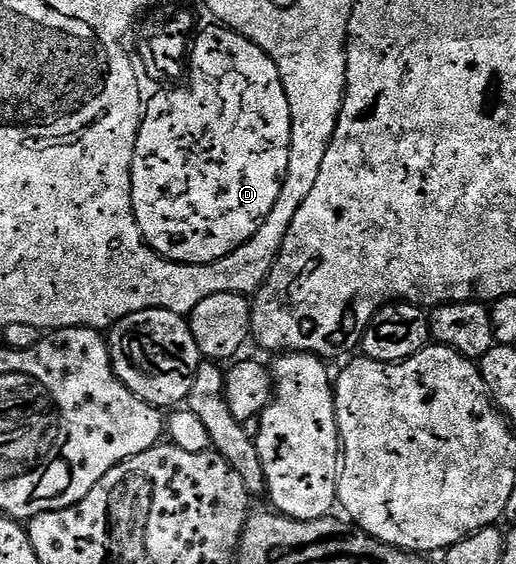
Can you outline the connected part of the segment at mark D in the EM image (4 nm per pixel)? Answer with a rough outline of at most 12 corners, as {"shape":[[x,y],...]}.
{"shape":[[232,31],[154,98],[132,208],[169,262],[240,248],[280,196],[288,96]]}

